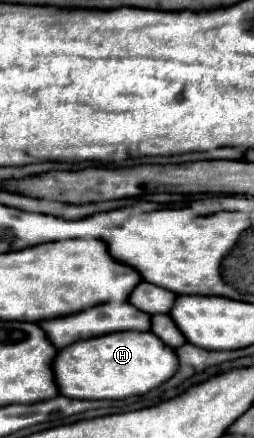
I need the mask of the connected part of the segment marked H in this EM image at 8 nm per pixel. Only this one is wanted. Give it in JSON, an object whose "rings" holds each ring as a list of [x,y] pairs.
{"rings":[[[120,331],[116,335],[102,335],[100,339],[88,339],[88,343],[76,343],[64,351],[58,351],[52,367],[60,395],[68,395],[70,399],[124,399],[144,395],[160,387],[164,381],[172,379],[178,371],[178,359],[176,351],[168,347],[164,341],[156,339],[156,335],[150,331]]]}

